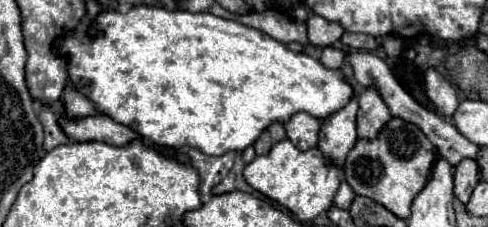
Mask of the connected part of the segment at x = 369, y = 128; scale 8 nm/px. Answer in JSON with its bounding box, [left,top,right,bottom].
[357,86,391,138]

